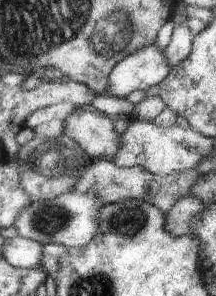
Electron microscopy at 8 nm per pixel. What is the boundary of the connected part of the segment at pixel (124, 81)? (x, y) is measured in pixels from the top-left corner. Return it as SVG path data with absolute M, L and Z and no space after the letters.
M152 43L116 63L109 73L106 95L126 98L136 89L144 91L159 85L171 71L172 67L166 63L164 51Z

